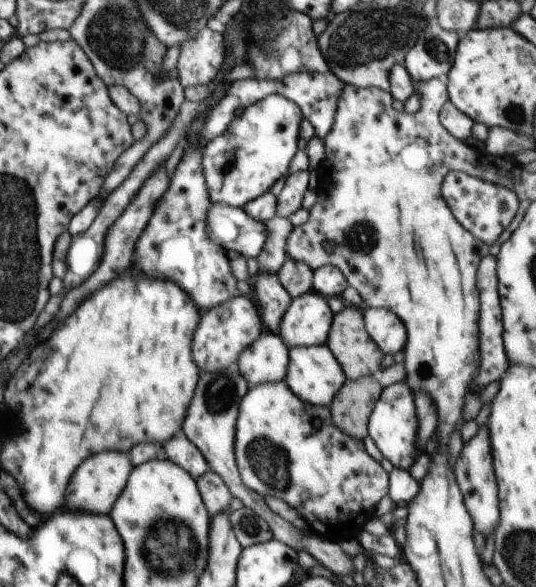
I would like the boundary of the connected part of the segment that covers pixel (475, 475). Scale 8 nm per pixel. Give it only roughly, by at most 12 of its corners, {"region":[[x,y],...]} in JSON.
{"region":[[487,424],[453,470],[474,531],[495,533],[499,493]]}

